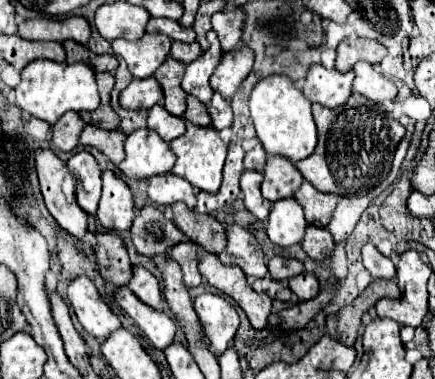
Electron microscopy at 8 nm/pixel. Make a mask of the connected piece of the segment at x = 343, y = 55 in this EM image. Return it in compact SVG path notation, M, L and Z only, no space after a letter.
M347 38L341 40L341 44L337 46L337 64L335 68L339 72L347 72L353 70L355 62L365 60L369 64L379 64L387 54L387 48L383 44L379 44L377 40L369 40L369 38Z

